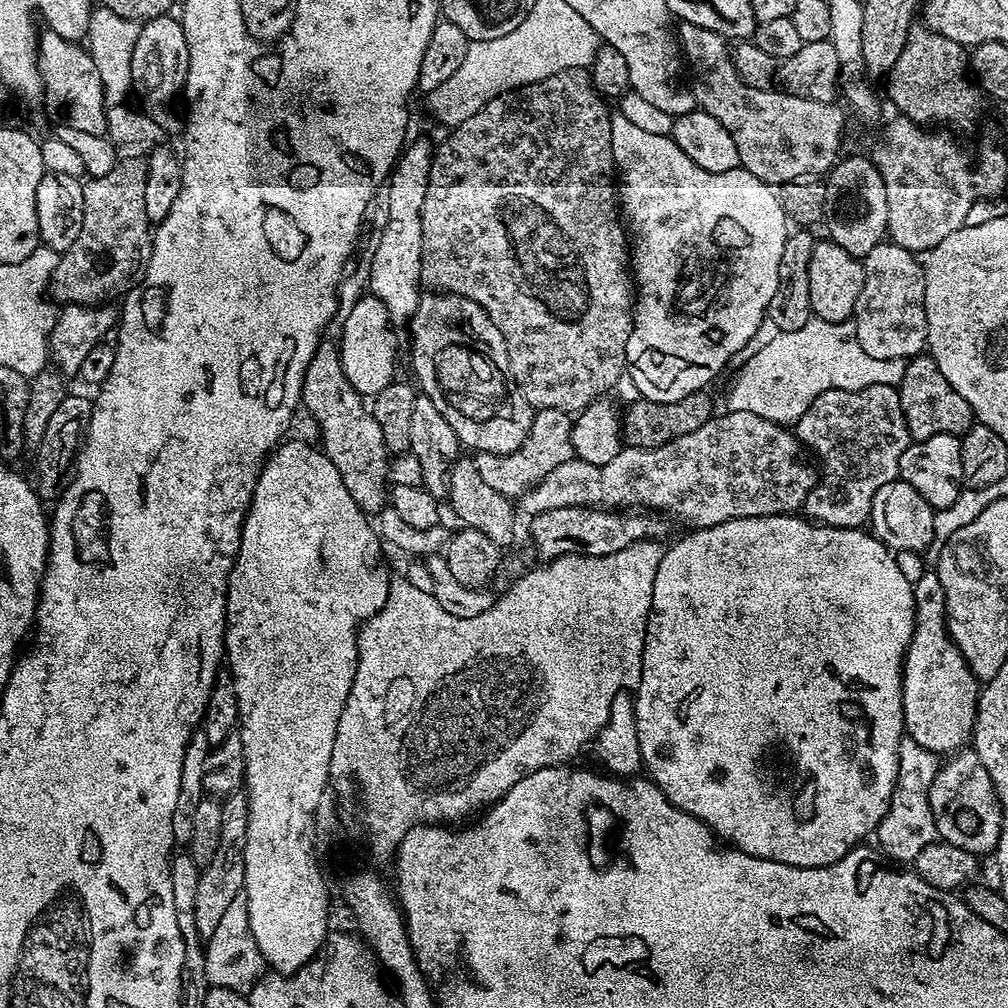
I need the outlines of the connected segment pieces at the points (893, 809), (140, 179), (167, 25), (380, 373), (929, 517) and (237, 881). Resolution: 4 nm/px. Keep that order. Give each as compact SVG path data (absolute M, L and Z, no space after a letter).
M905 738L900 741L898 756L898 778L888 803L886 814L880 820L880 825L874 833L874 840L880 843L880 848L889 856L889 861L908 860L915 862L918 854L926 850L926 846L937 843L936 823L930 810L928 791L938 774L941 761L931 752L931 747L921 741Z
M143 155L117 159L110 174L91 177L84 184L84 217L82 230L70 250L62 253L58 266L52 275L50 296L57 305L86 304L100 306L112 299L123 297L130 289L140 283L148 271L152 253L152 234L150 221L146 218L146 176L148 161Z
M175 15L159 16L140 24L140 33L130 60L132 89L140 99L139 107L154 122L169 134L179 133L182 128L181 117L172 116L171 104L181 99L184 83L188 77L190 54L186 46L184 25Z
M364 294L349 310L342 324L342 334L338 339L341 366L348 382L363 398L377 396L386 386L395 383L398 338L393 327L386 306L371 294Z
M897 478L881 486L876 492L873 498L870 526L876 538L893 551L922 550L931 542L934 535L937 536L937 541L948 540L952 532L974 522L974 518L978 518L982 510L986 510L984 504L954 504L936 512L922 494L914 490L909 483Z
M244 790L229 792L219 801L222 814L221 833L214 856L209 864L201 867L198 878L198 890L194 890L194 926L198 926L200 939L207 941L217 929L230 902L244 891L246 878L246 862L244 847L246 846L246 822L248 821L248 793Z

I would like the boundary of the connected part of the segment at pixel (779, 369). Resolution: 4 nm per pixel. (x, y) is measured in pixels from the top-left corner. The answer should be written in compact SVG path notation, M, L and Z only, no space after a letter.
M815 318L808 320L806 326L798 330L780 332L768 345L762 346L750 362L735 369L736 377L732 380L732 389L728 392L727 407L733 412L758 414L758 418L766 418L775 424L795 425L796 421L806 414L806 410L826 390L862 390L866 386L898 386L902 382L902 374L906 374L908 360L902 358L874 358L862 350L862 342L858 342L856 325L852 322L826 322Z

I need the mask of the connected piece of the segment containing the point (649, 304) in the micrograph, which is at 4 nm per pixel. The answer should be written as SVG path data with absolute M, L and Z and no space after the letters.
M613 113L611 120L611 148L617 171L620 173L618 200L630 232L630 268L634 273L634 311L630 342L626 342L626 376L632 379L639 395L656 403L674 403L686 398L700 389L707 389L708 383L725 367L731 365L733 358L754 338L758 326L768 314L770 298L778 290L778 266L782 262L782 250L790 231L790 221L781 204L777 189L764 184L760 178L741 167L724 173L712 173L692 162L670 136L647 133L632 126L624 116Z

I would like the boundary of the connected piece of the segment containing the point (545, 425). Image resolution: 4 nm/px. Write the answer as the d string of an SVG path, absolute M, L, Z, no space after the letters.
M557 408L539 409L532 417L530 434L518 450L510 454L490 454L477 452L474 459L478 475L493 490L509 498L521 498L531 488L542 482L544 478L560 463L573 459L571 430L573 417Z

